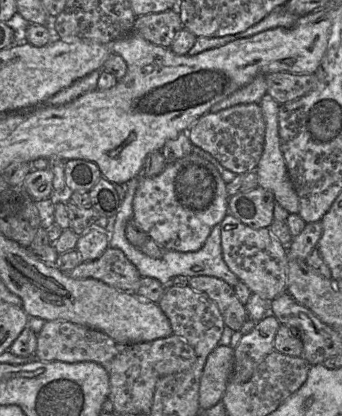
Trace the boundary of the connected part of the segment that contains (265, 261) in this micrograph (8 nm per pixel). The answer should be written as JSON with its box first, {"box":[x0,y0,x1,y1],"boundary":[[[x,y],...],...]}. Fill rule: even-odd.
{"box":[220,214,288,302],"boundary":[[[231,214],[225,216],[220,226],[223,259],[239,281],[267,302],[284,293],[288,274],[287,247],[274,237],[269,228],[252,229]]]}

